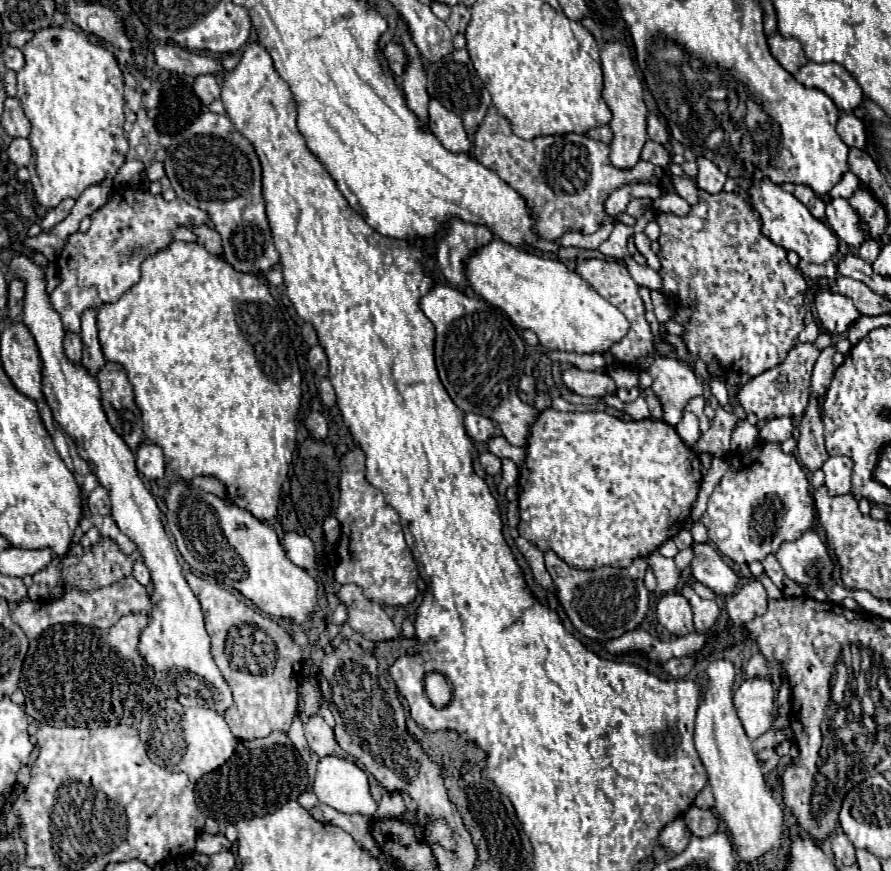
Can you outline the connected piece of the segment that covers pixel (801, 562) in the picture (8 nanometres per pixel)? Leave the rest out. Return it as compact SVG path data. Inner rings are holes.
M814 530L802 532L800 538L792 542L782 542L774 552L786 576L802 586L822 586L830 580L832 560L824 542Z

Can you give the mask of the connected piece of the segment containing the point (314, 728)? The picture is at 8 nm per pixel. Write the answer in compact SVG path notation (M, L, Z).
M318 714L310 716L304 730L306 730L306 740L308 740L310 748L320 758L338 754L338 744L334 740L334 732L332 732L332 728L326 724L326 720L322 716L318 716Z

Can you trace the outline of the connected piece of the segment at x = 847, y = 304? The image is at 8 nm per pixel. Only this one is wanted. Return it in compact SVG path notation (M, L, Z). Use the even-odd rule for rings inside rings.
M820 288L816 296L816 312L824 332L832 336L840 336L848 332L848 328L860 318L858 308L854 306L852 298L832 294L828 288Z

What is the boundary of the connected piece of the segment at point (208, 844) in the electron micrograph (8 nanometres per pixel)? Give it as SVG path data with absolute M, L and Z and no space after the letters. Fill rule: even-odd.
M202 834L196 842L196 850L202 852L202 854L220 854L220 852L226 852L232 848L232 842L224 836L224 834L216 834L216 836L210 836L210 834Z

